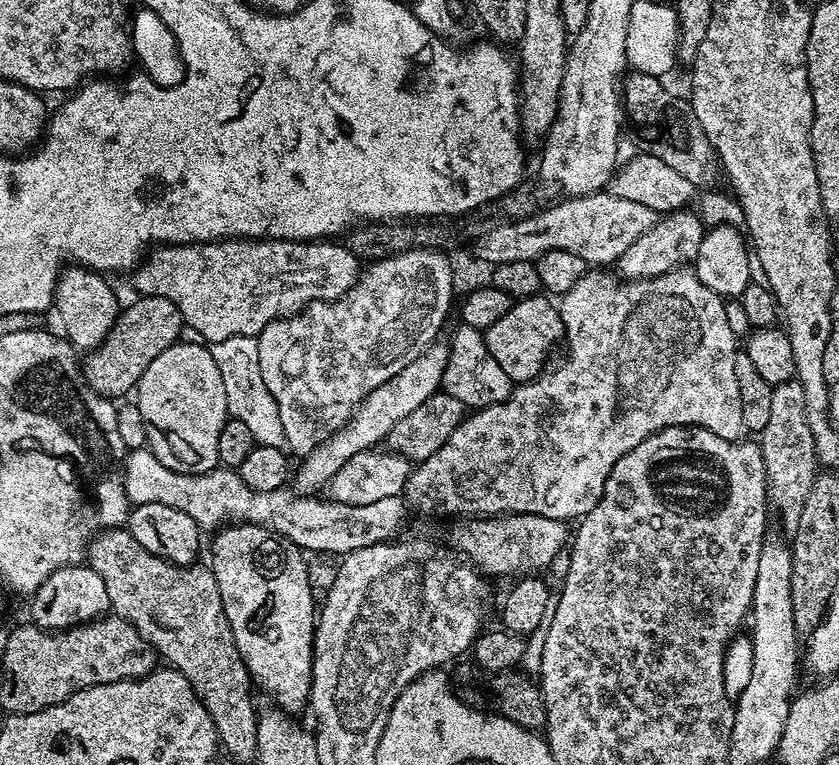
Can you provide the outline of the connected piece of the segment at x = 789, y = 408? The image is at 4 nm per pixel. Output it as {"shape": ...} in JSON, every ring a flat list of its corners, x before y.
{"shape":[[793,378,775,385,770,394,770,418,758,433,768,480,768,504,775,515,780,515,780,524,788,534,796,531,803,503,818,475,814,436,810,434,805,406,804,385,799,380]]}

